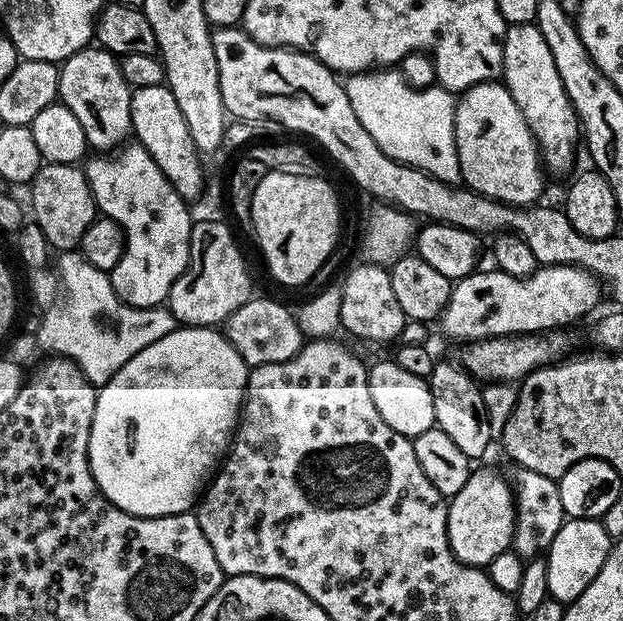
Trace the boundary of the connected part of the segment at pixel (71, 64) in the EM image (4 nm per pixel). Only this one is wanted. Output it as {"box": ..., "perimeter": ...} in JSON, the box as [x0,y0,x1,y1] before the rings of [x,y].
{"box":[57,44,133,152],"perimeter":[[[96,44],[75,52],[60,63],[57,96],[60,105],[71,108],[79,124],[83,124],[85,144],[90,151],[112,152],[130,141],[133,134],[133,90],[123,76],[118,55]]]}

